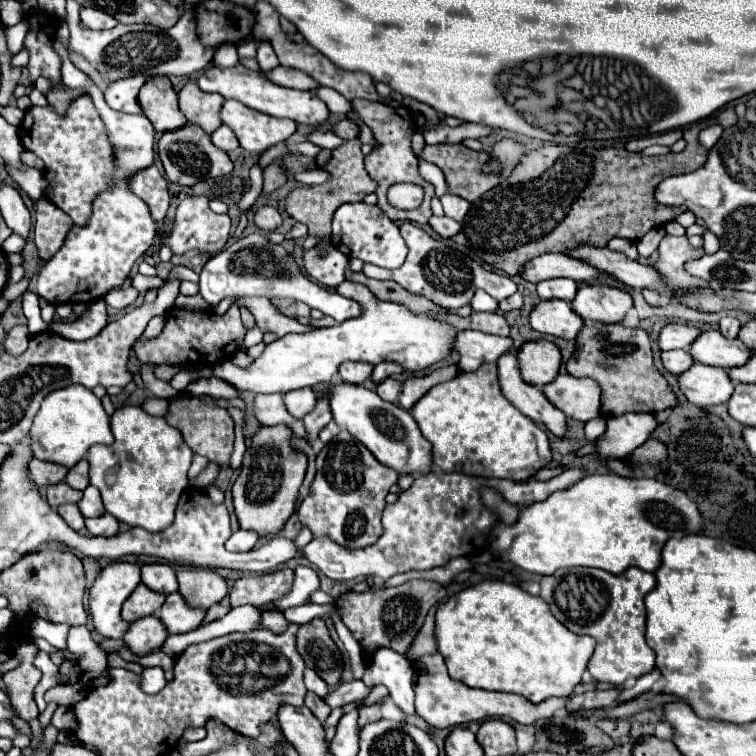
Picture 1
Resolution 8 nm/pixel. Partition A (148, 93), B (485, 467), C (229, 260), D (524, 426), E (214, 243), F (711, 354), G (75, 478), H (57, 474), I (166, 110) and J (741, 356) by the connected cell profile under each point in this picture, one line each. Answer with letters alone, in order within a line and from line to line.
A I
B D
C
E
F J
G
H

